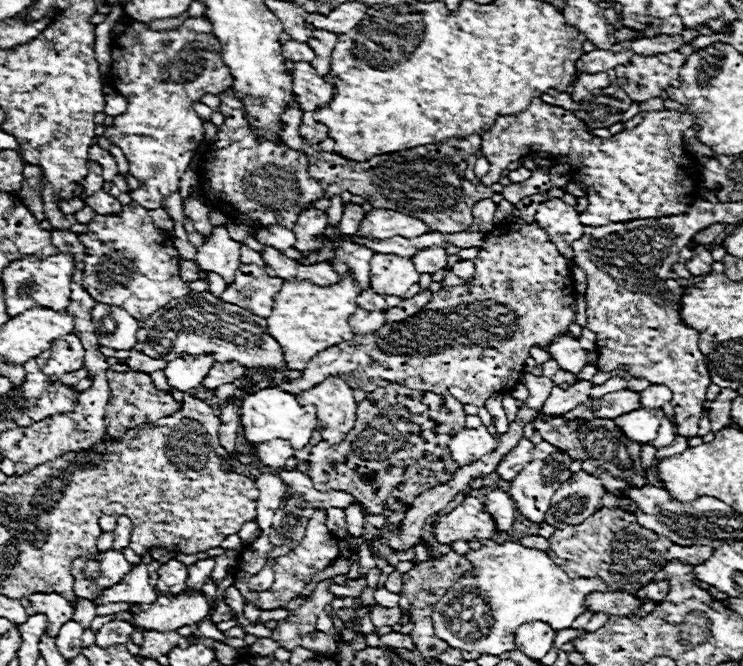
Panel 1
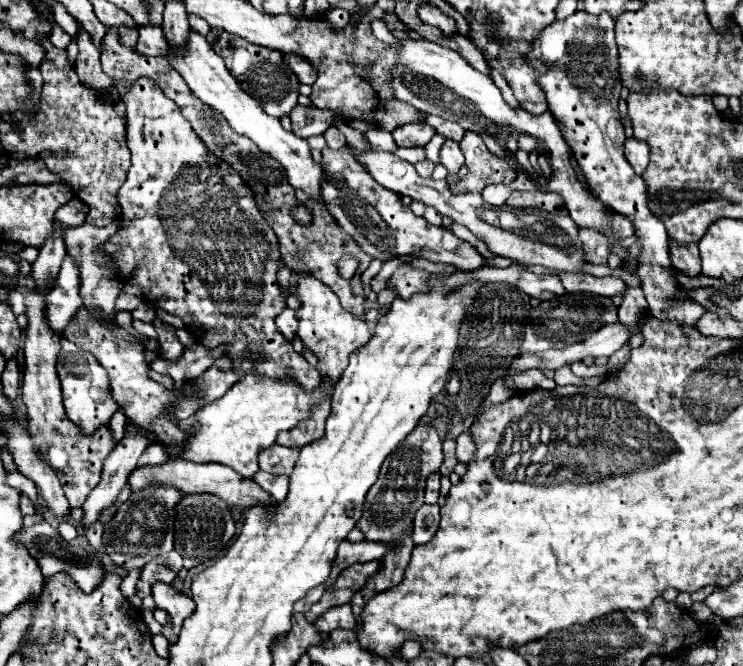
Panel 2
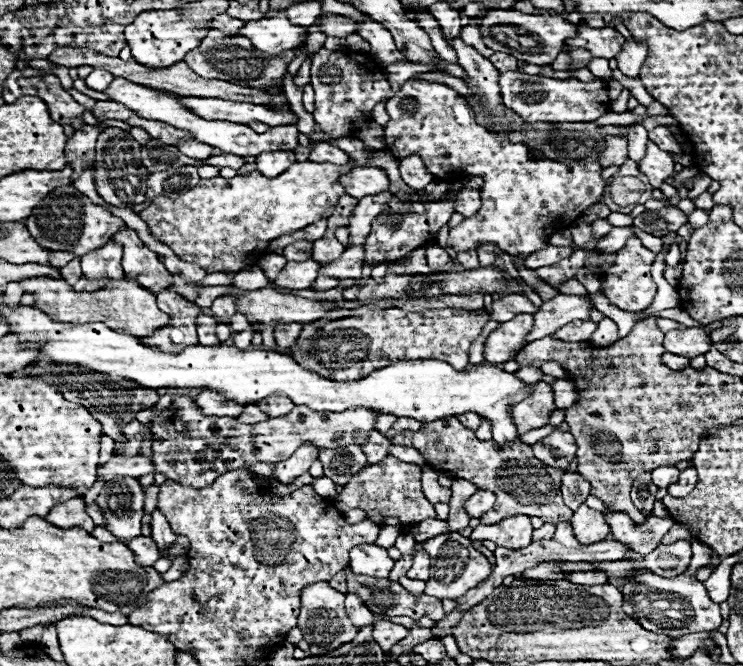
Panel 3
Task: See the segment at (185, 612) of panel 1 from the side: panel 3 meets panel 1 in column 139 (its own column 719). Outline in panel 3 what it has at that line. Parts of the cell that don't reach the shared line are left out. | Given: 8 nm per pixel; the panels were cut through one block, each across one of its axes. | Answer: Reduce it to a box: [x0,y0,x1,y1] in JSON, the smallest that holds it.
[622,540,722,638]

